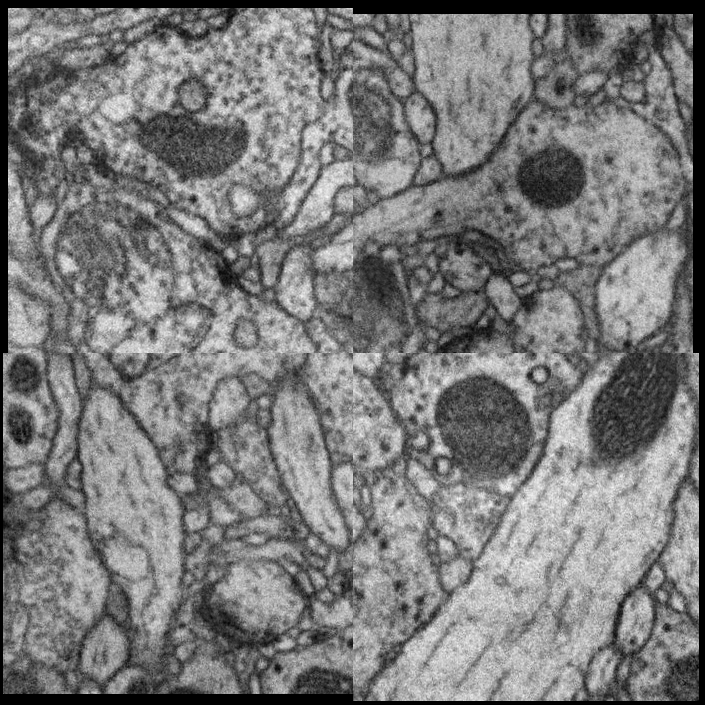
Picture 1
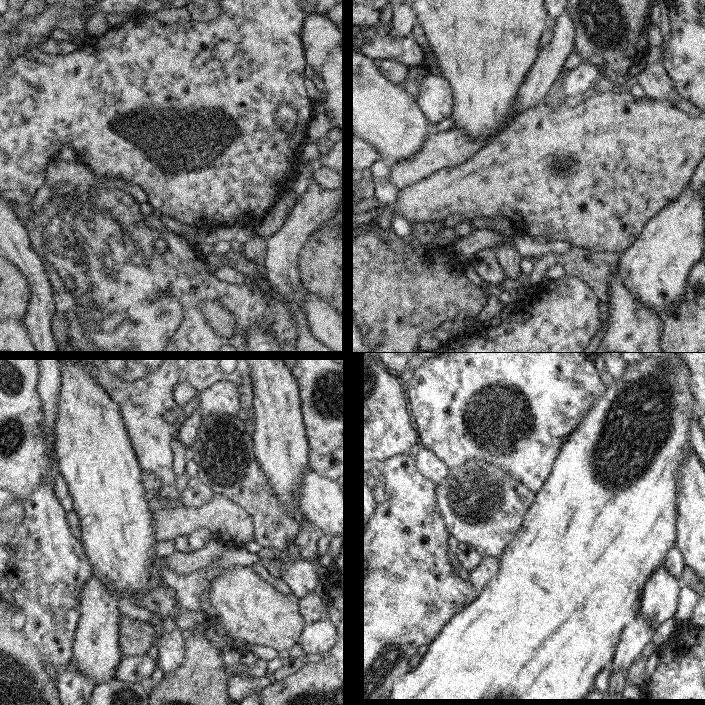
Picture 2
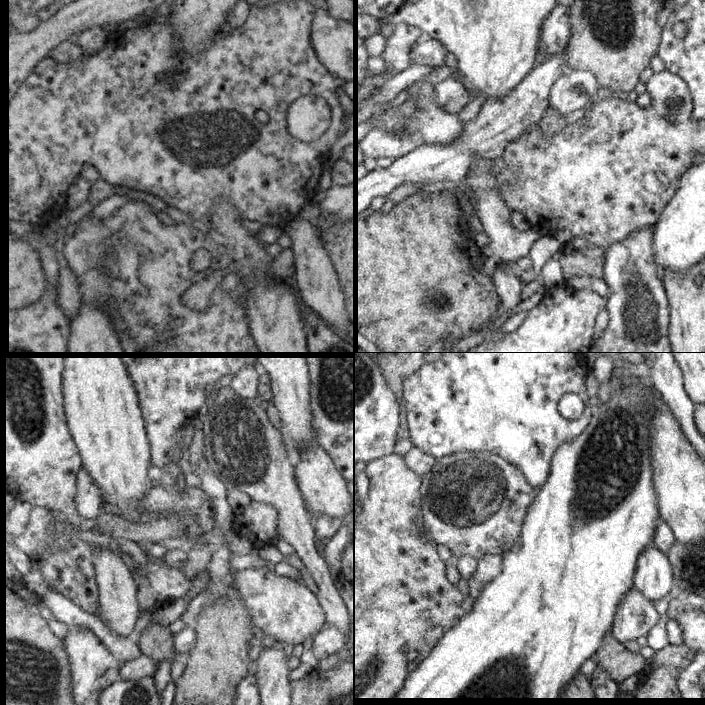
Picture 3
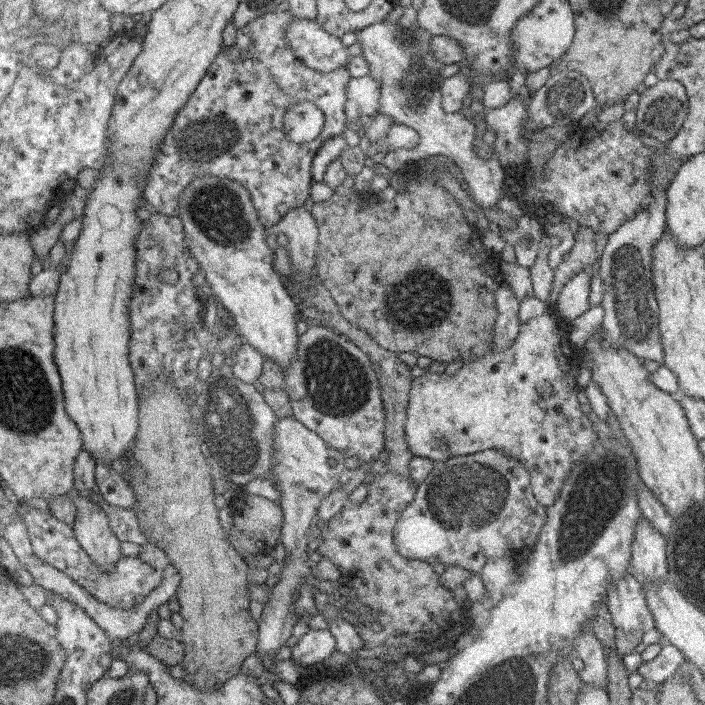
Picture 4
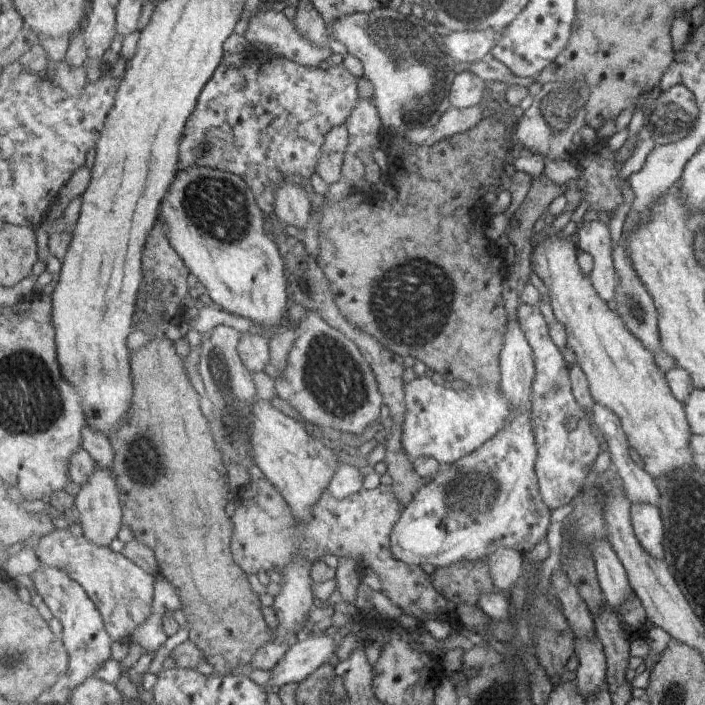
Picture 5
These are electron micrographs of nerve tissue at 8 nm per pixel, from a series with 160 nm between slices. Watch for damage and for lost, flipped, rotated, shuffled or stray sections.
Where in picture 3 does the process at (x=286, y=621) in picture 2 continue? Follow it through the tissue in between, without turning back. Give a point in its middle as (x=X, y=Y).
(x=287, y=609)

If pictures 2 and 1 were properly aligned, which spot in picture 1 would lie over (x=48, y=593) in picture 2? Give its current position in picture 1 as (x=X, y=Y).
(x=61, y=574)

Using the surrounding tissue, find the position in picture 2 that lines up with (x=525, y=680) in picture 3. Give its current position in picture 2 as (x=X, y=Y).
(x=534, y=681)

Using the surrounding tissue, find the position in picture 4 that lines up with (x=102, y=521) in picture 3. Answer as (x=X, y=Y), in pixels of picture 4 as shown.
(x=97, y=516)

